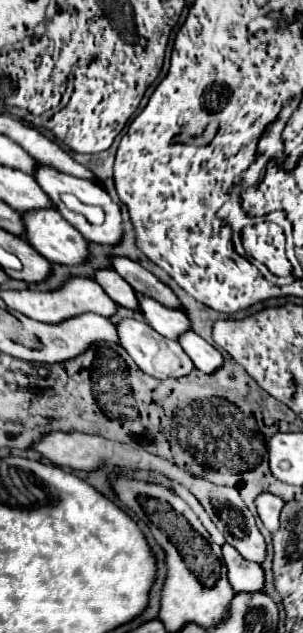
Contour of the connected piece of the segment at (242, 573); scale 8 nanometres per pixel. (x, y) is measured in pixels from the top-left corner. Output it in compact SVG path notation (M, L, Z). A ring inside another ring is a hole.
M224 545L222 553L228 567L228 581L236 593L264 591L264 569L258 563L242 559L242 555L238 555L230 545Z

